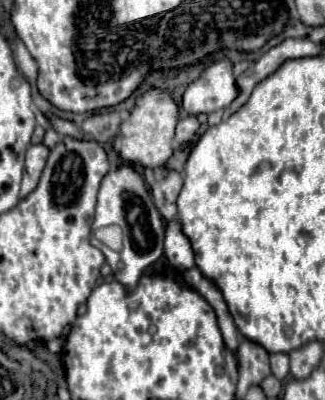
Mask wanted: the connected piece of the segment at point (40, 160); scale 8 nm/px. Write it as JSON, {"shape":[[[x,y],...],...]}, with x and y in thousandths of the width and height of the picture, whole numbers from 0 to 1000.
{"shape":[[[132,360],[89,365],[83,390],[77,390],[77,435],[71,435],[71,455],[65,455],[65,500],[83,495],[114,470],[126,430],[145,410],[145,390],[151,390],[151,375]]]}

